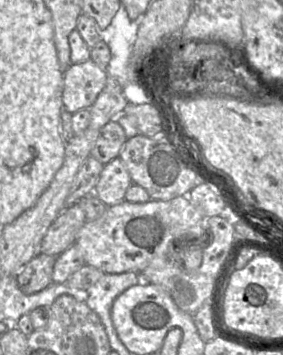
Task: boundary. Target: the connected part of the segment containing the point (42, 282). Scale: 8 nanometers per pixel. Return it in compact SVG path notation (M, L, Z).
M39 254L17 273L18 286L25 295L37 293L53 283L52 273L56 257Z

